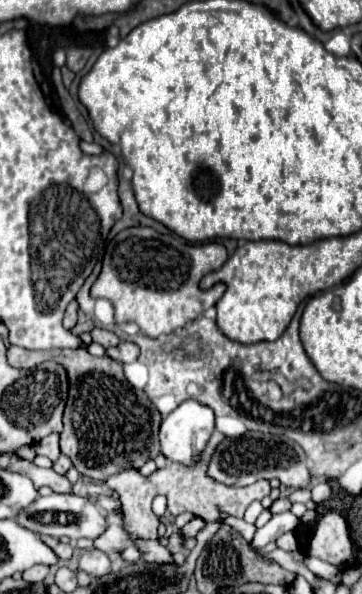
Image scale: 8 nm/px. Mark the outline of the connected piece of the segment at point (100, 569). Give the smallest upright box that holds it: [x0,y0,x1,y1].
[80,550,110,576]

